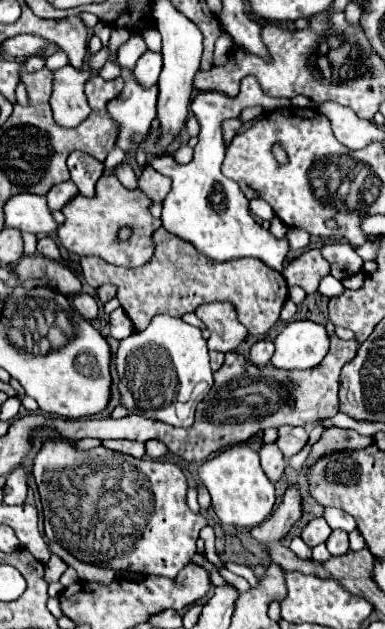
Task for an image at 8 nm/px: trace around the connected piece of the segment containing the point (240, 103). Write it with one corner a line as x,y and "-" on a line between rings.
246,76
236,98
222,96
218,92
198,92
192,100
192,112
200,122
200,142
194,148
194,160
188,164
176,164
170,156
154,156
150,166
160,174
172,178
172,190
164,200
162,222
164,228
188,242
192,242
202,254
226,262
240,256
260,258
270,268
282,272
284,260
290,252
286,238
274,238
264,230
248,210
248,198
238,188
238,184
220,172
224,160
224,142
220,136
220,124
228,118
240,116
246,106
262,104
266,110
276,110
290,106
290,100
278,100
266,96
254,76

